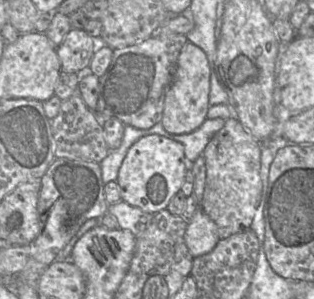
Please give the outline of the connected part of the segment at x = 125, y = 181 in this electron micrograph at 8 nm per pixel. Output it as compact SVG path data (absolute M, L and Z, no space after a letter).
M161 135L141 137L128 149L118 172L116 182L119 185L121 200L151 214L166 209L170 200L181 190L188 165L181 143Z

